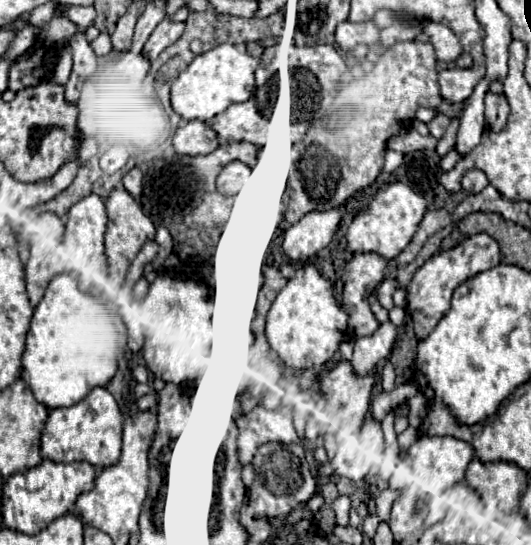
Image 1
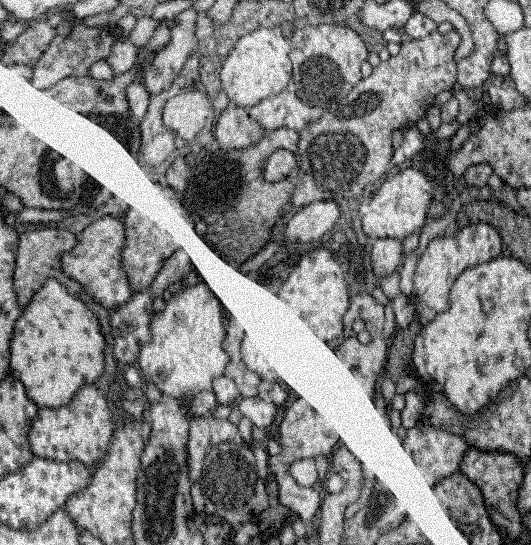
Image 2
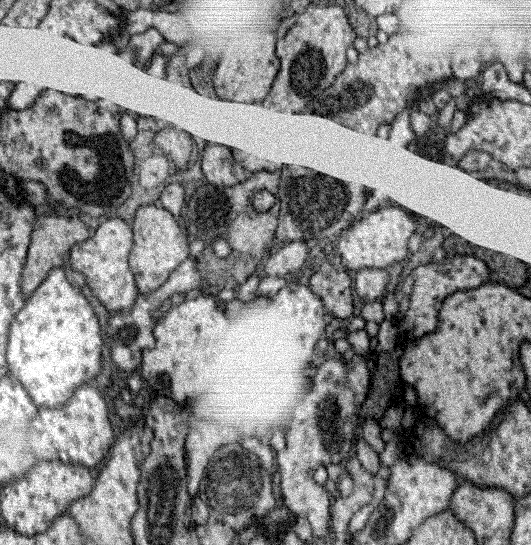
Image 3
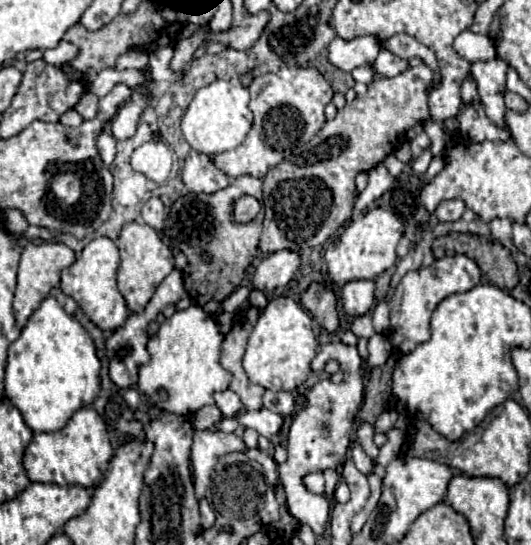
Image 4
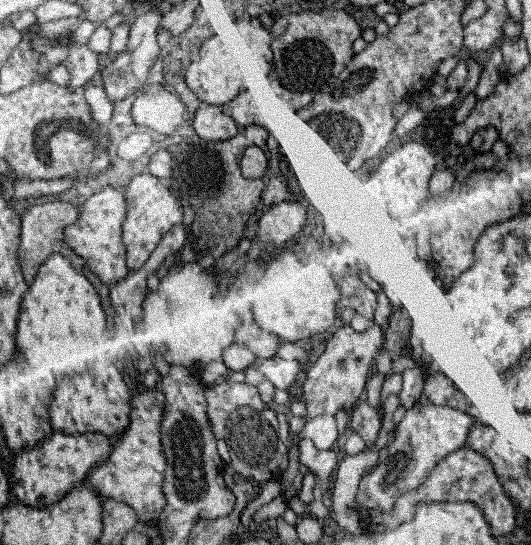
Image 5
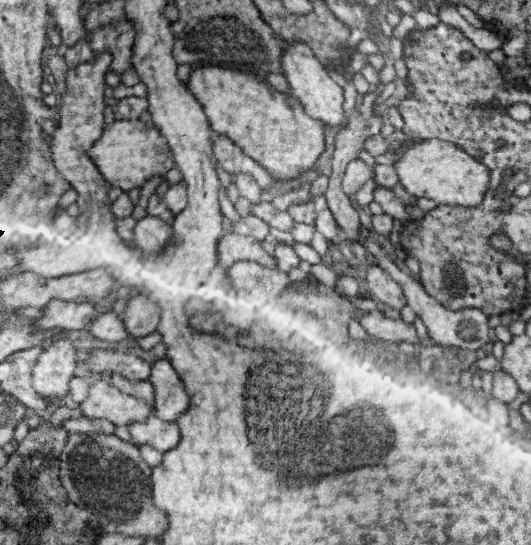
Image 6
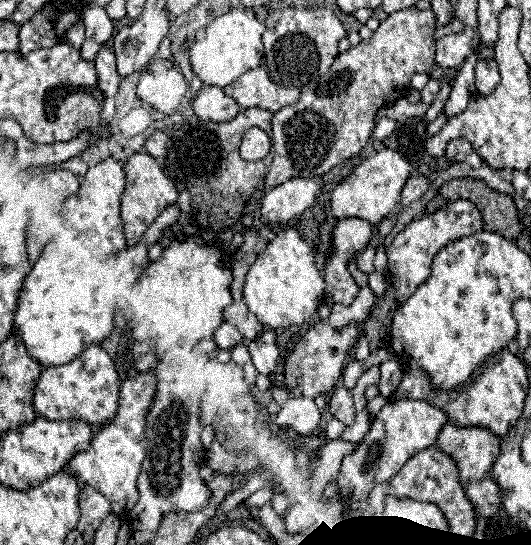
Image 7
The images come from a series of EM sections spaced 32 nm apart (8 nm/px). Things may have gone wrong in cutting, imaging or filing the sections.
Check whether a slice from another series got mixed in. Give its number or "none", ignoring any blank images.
6

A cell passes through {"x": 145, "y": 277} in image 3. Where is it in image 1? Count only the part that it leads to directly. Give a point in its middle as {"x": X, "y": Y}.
{"x": 128, "y": 228}

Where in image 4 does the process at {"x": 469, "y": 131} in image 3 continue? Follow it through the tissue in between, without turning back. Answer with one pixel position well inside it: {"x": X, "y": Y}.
{"x": 496, "y": 181}

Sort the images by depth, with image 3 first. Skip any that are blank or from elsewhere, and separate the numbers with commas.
3, 4, 2, 5, 7, 1

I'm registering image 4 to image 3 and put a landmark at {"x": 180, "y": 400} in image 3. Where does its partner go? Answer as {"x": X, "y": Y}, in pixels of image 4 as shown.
{"x": 180, "y": 410}

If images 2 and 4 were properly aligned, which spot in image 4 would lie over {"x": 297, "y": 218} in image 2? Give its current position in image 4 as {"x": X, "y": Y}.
{"x": 265, "y": 264}

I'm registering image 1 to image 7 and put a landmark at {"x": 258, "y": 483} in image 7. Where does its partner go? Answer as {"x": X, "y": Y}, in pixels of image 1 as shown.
{"x": 302, "y": 525}

